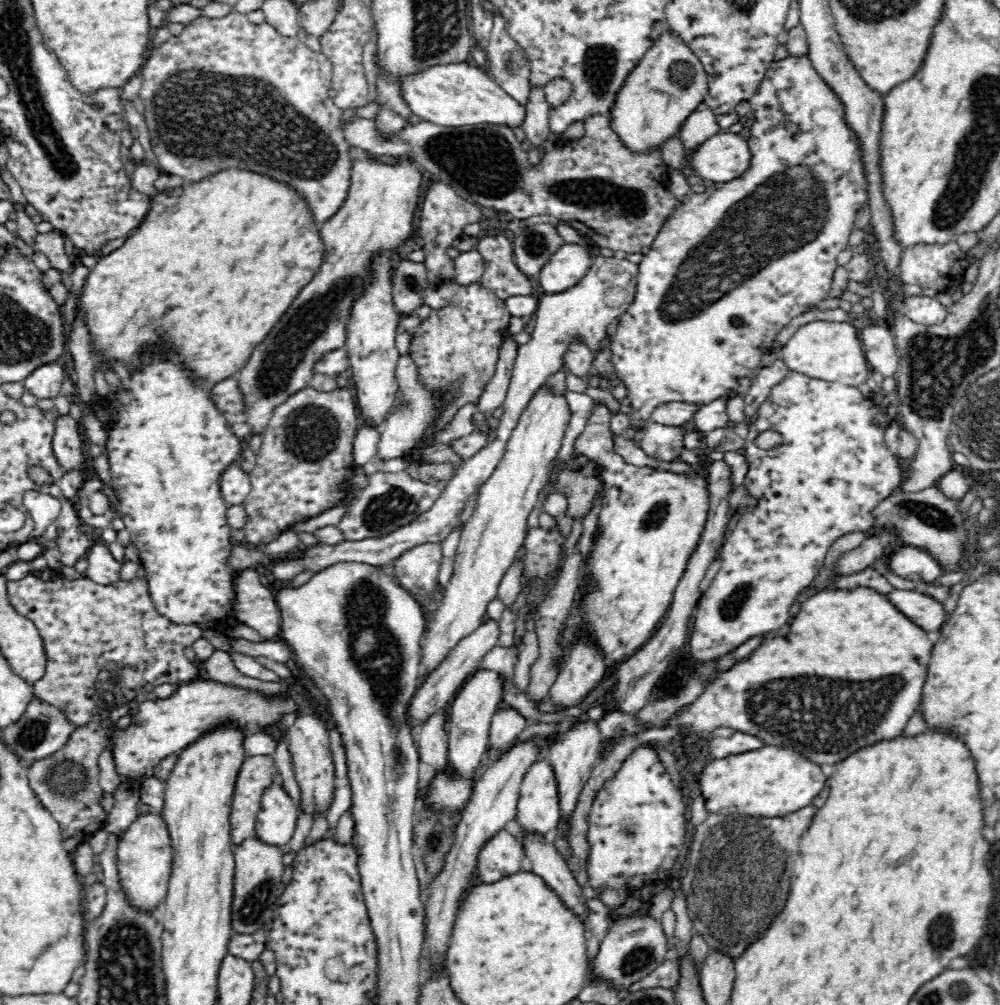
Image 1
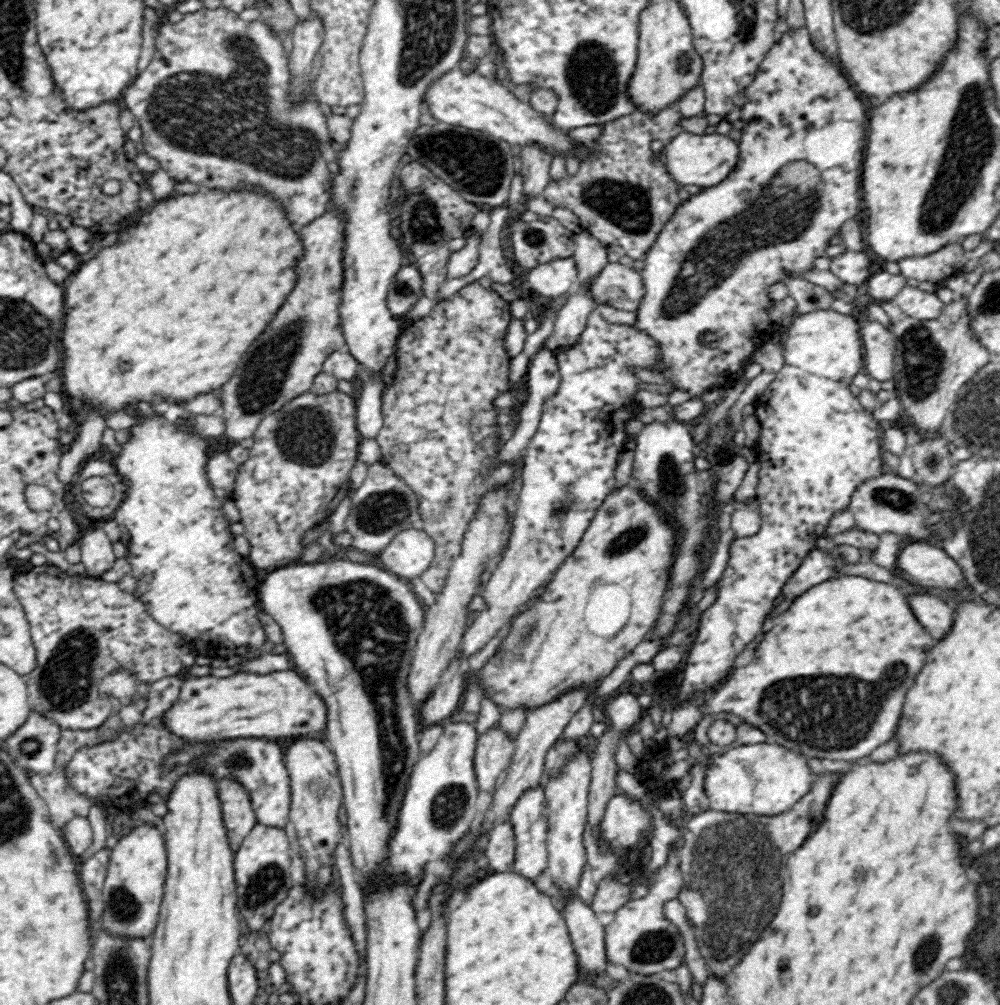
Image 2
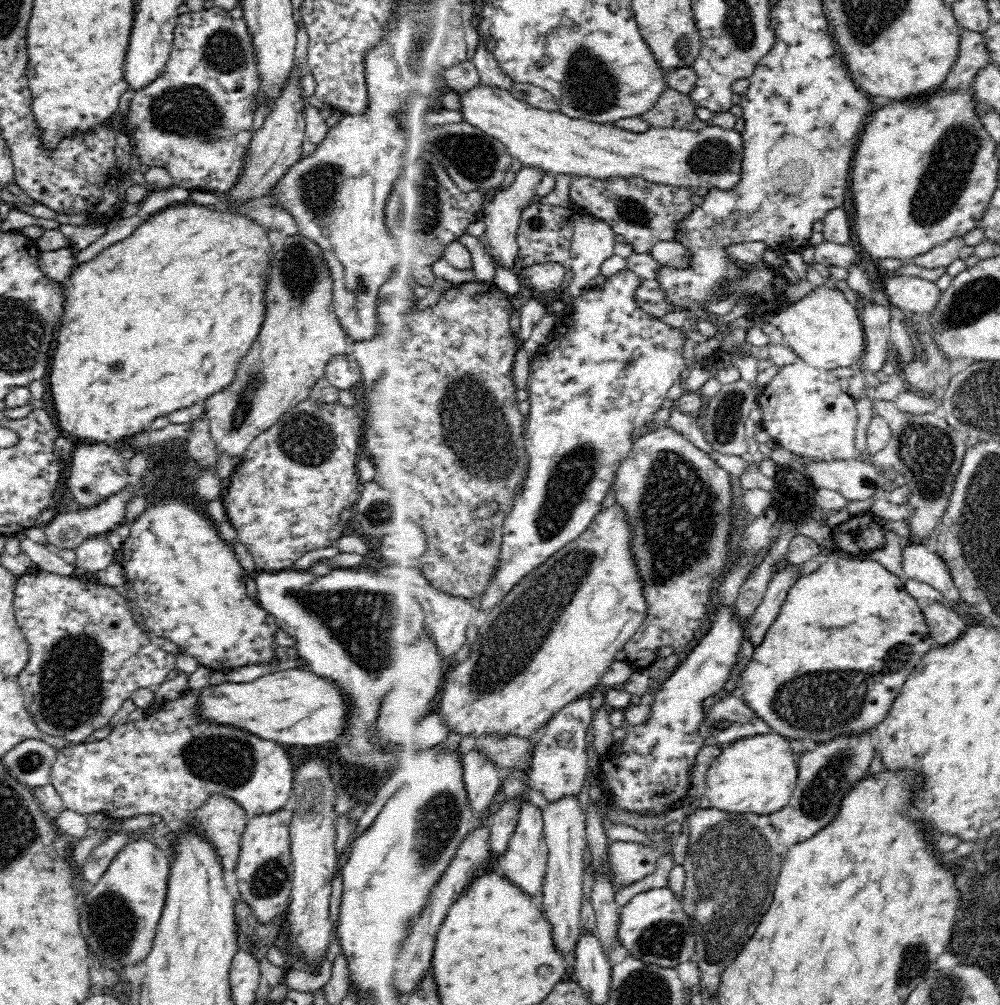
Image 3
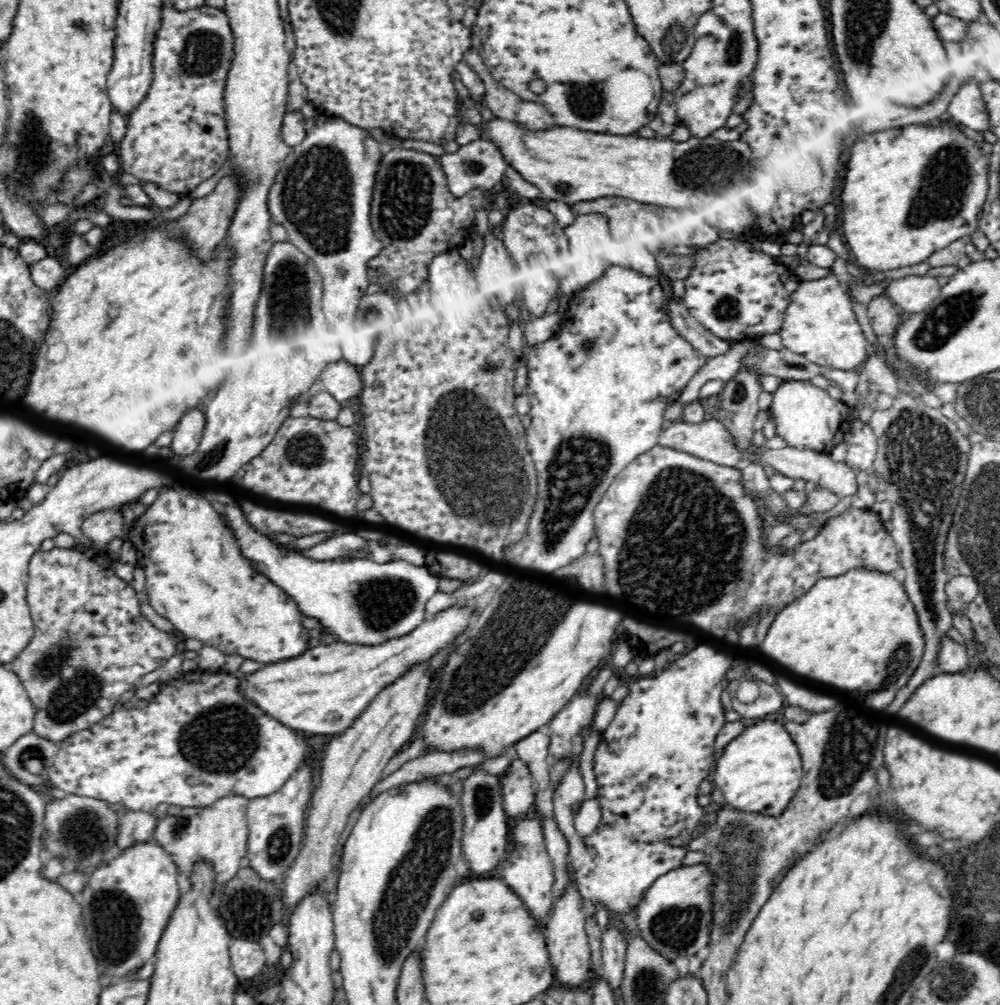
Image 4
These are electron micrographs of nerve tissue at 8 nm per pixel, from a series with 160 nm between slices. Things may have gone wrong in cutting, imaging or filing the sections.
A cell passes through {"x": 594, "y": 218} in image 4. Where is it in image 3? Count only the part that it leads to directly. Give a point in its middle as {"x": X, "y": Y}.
{"x": 593, "y": 244}

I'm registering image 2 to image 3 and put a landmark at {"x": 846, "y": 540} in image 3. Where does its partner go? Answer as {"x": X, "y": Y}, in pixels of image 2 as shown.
{"x": 846, "y": 545}

